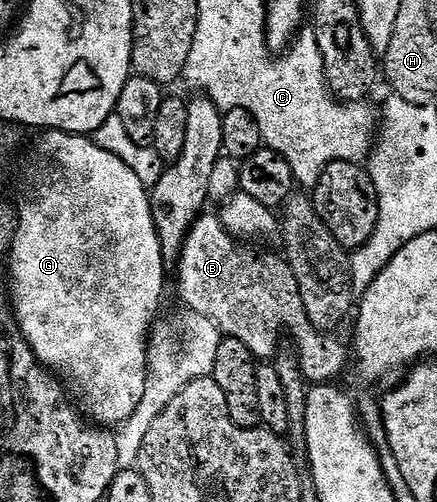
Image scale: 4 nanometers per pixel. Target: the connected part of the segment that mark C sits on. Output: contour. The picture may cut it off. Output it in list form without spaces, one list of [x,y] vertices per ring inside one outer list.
[[[315,29],[299,31],[287,51],[287,59],[288,62],[280,62],[276,70],[264,70],[264,74],[260,74],[260,90],[216,90],[216,94],[228,94],[228,98],[232,98],[232,109],[245,109],[254,118],[263,145],[284,158],[297,187],[311,192],[316,189],[322,172],[332,162],[363,163],[367,159],[378,133],[378,114],[367,106],[367,101],[341,100],[334,96],[324,70],[324,55],[316,43]]]

